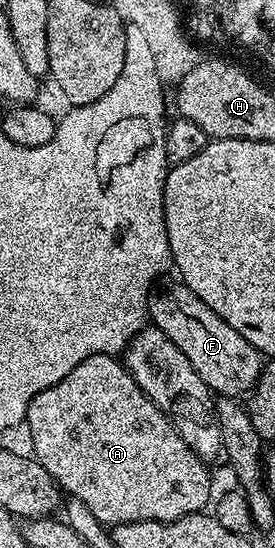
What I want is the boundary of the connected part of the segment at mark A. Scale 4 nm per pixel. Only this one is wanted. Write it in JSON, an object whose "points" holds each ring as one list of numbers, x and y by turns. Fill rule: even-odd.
{"points":[[90,355,90,359,82,359,66,379,34,395,28,408,27,429,36,461,50,471,68,497,86,503,94,518,105,527,131,521,173,521,209,508,213,496,209,466,185,443,182,435,178,435,171,421,146,396,142,387,134,383,119,356]]}

